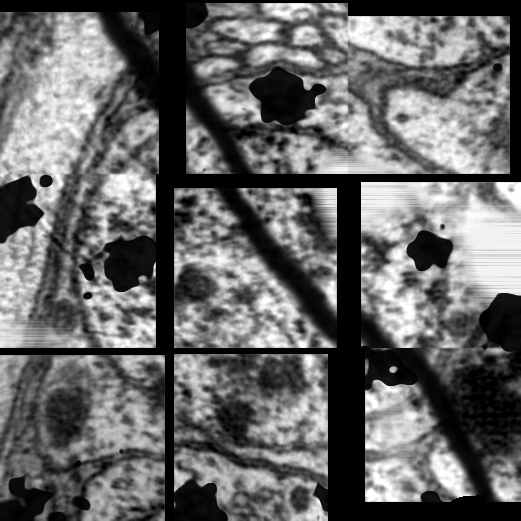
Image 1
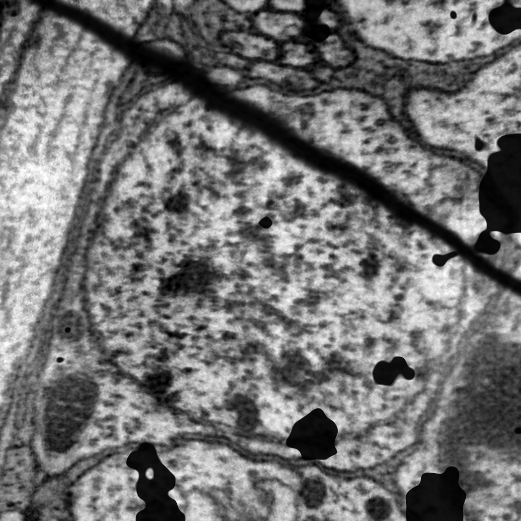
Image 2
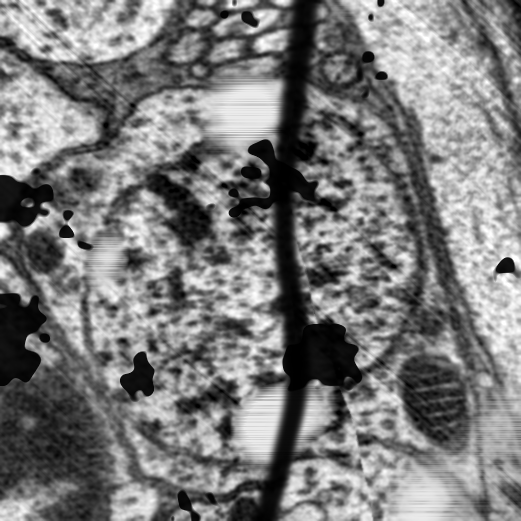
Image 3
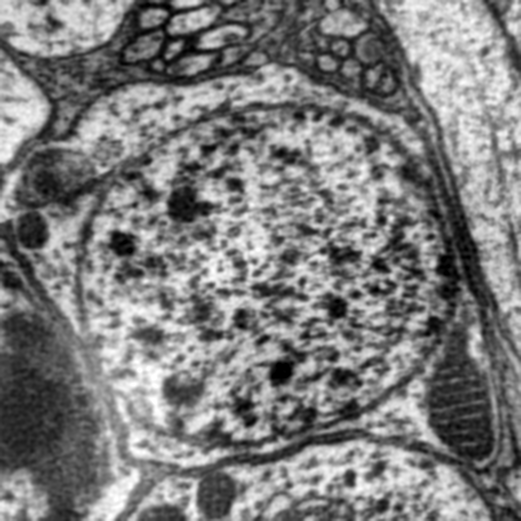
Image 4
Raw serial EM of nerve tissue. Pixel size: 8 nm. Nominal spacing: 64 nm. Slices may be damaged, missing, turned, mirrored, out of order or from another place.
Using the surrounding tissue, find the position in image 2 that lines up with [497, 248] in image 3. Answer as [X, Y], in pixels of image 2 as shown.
[14, 253]

